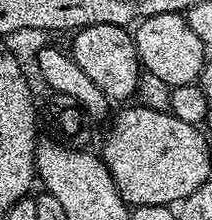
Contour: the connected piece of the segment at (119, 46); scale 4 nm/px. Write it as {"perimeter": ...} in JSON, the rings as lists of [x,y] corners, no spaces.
{"perimeter":[[[91,24],[76,31],[72,38],[71,56],[75,64],[83,68],[83,72],[95,83],[95,88],[99,88],[99,92],[103,92],[110,103],[121,104],[136,95],[143,67],[141,58],[137,55],[133,34],[126,27],[115,24]]]}

